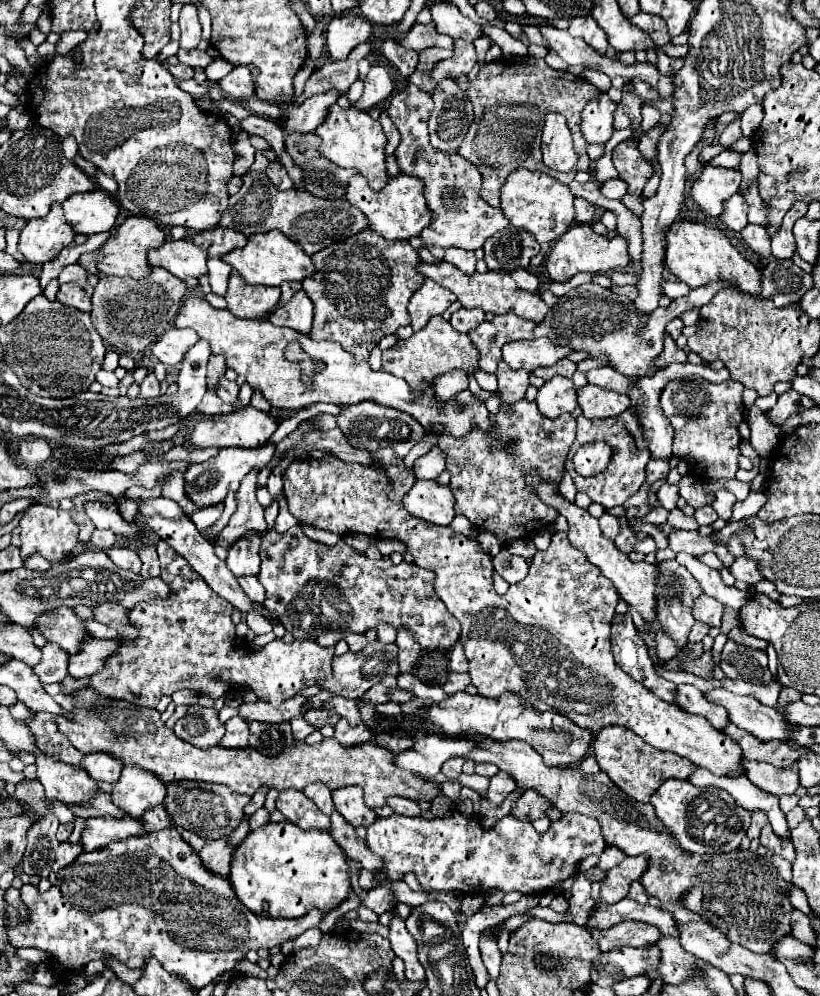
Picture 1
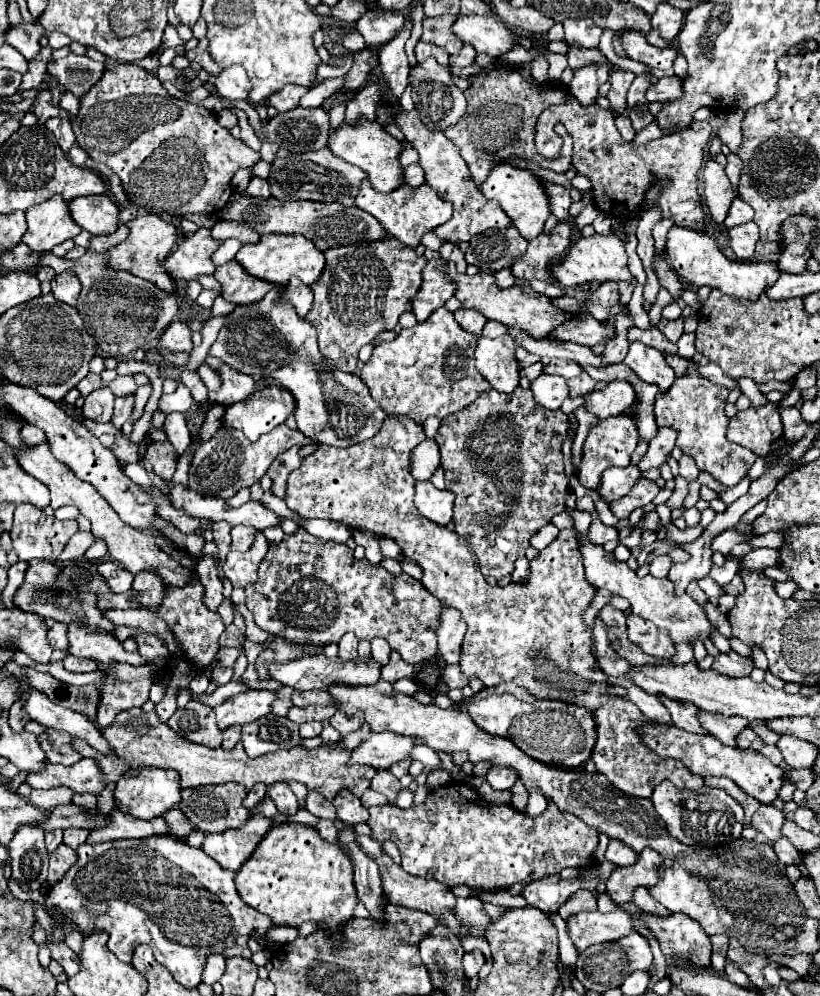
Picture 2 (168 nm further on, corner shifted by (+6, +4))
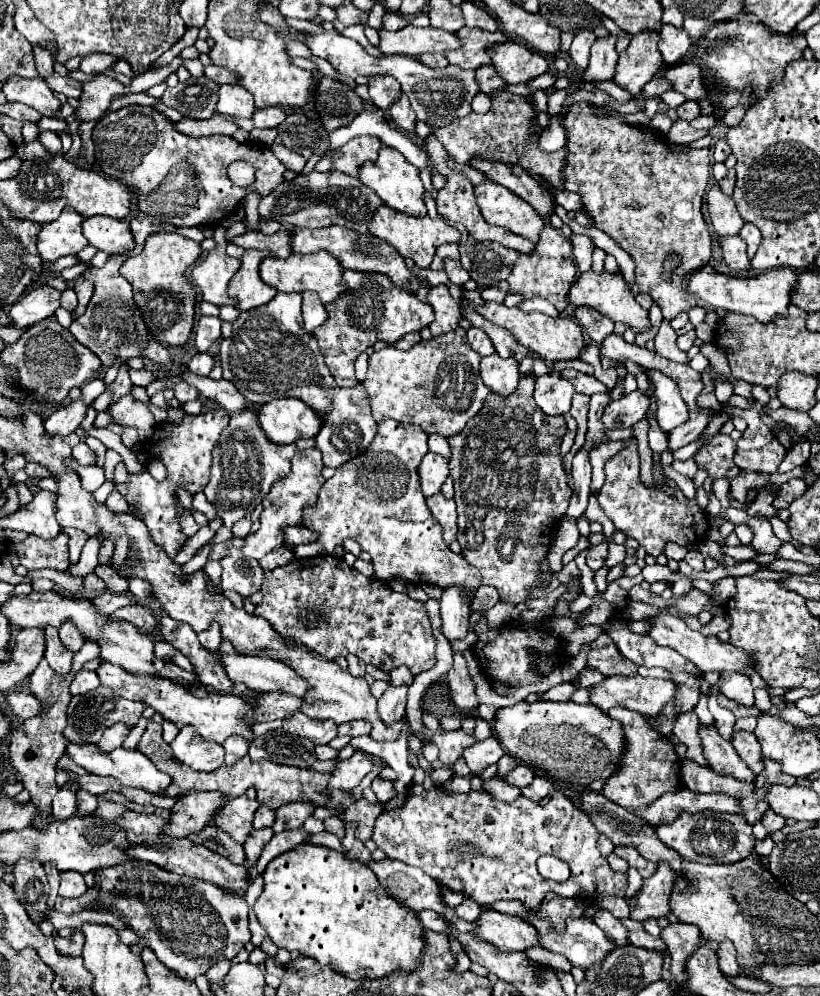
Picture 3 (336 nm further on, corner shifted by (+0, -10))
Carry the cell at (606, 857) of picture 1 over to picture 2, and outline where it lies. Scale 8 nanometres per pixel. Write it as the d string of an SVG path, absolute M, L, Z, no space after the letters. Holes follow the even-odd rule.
M610 839L608 849L606 849L606 857L608 857L608 861L612 861L612 863L616 863L620 867L634 865L638 861L638 853L620 839Z

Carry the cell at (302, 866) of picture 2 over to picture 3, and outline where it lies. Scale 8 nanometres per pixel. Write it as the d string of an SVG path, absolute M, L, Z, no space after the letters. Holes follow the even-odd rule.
M302 843L302 847L286 851L278 859L272 859L264 871L264 891L260 893L252 909L260 925L266 929L268 937L280 949L300 951L352 979L378 979L390 975L396 969L412 971L418 965L418 957L424 947L424 929L420 927L416 913L388 897L370 867L348 861L342 853L328 847Z

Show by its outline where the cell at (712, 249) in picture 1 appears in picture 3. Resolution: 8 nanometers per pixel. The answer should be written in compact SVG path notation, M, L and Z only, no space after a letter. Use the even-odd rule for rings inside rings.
M704 265L702 269L690 273L688 279L688 293L702 299L702 303L710 307L718 307L724 311L736 311L742 315L752 315L760 323L768 323L776 315L788 313L790 303L790 291L796 285L796 273L792 269L772 269L768 273L762 273L758 277L728 277L718 271L714 271L710 265Z

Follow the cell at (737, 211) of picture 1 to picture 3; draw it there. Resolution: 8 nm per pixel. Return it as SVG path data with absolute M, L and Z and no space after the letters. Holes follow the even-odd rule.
M744 223L744 227L740 229L740 237L746 241L748 245L748 257L752 257L758 249L758 243L760 243L760 231L756 225L752 223Z

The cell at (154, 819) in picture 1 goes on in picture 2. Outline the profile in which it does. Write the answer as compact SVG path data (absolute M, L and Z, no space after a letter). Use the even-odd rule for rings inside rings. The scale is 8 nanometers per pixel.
M170 809L168 813L164 813L164 821L168 821L168 825L172 825L172 829L176 829L176 835L180 837L188 837L194 831L188 817L180 809Z

